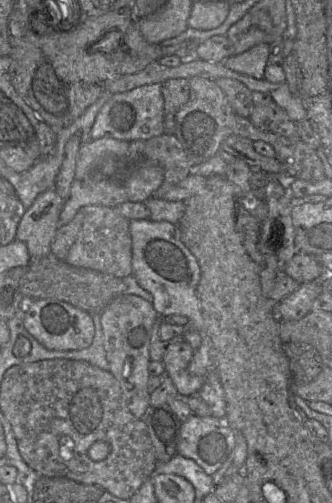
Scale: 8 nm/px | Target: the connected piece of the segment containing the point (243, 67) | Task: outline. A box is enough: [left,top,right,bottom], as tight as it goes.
[223,43,270,79]

